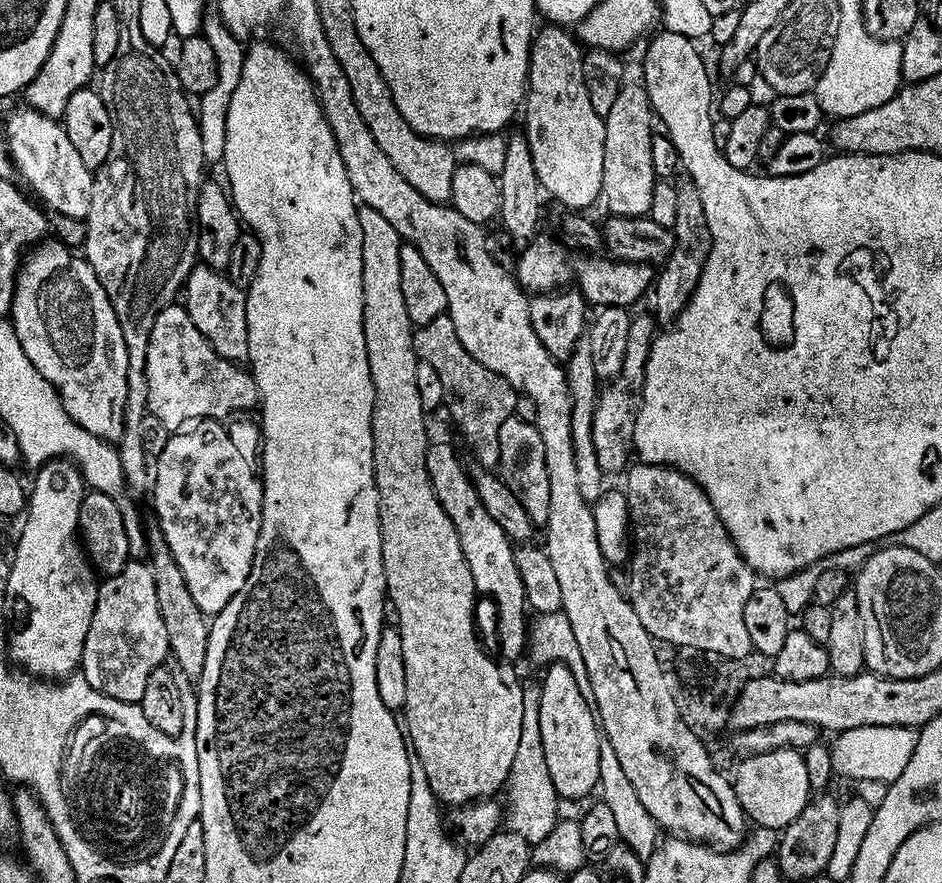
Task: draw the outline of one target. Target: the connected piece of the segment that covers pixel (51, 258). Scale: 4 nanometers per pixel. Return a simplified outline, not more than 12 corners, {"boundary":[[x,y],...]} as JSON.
{"boundary":[[41,243],[10,323],[73,422],[124,436],[130,354],[83,255]]}

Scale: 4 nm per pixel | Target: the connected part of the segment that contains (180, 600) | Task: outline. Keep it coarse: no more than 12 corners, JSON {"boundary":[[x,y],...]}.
{"boundary":[[159,527],[148,532],[158,607],[179,671],[199,681],[209,617]]}

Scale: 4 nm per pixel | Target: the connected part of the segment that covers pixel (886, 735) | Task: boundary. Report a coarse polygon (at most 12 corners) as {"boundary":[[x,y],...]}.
{"boundary":[[860,727],[831,745],[832,771],[891,785],[919,737],[910,728]]}

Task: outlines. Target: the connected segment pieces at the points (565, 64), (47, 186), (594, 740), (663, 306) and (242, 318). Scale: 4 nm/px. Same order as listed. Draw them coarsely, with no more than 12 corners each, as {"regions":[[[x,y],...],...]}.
{"regions":[[[544,26],[528,71],[528,145],[568,210],[604,194],[606,120],[585,49]],[[9,118],[19,179],[53,213],[87,221],[94,172],[63,123]],[[574,674],[542,676],[542,746],[561,801],[600,788],[602,729]],[[695,184],[678,187],[676,245],[654,284],[661,325],[692,301],[712,249]],[[193,269],[182,293],[194,326],[231,364],[250,354],[248,294]]]}

